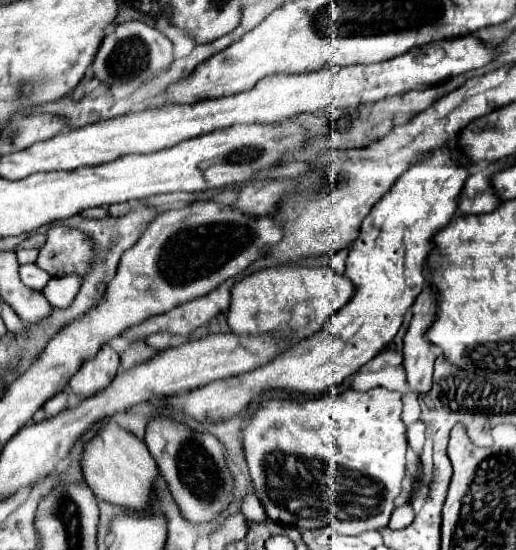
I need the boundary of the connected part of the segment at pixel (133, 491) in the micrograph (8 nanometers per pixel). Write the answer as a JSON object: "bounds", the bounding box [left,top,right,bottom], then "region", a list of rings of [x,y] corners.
{"bounds":[82,419,156,511],"region":[[[106,419],[104,427],[92,441],[84,445],[82,451],[82,475],[94,495],[102,501],[130,507],[134,511],[140,511],[148,505],[156,471],[156,461],[148,453],[144,441],[110,419]]]}

